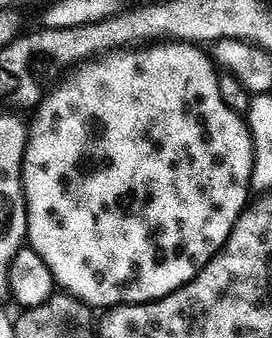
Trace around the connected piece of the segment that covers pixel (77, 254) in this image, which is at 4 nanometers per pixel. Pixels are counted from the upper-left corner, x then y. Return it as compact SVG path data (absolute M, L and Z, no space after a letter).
M152 42L147 46L120 46L115 50L109 50L103 54L97 55L95 58L83 61L75 70L69 71L66 76L68 80L62 81L61 84L41 102L40 109L37 110L36 117L33 118L32 124L30 120L30 127L28 128L28 145L26 146L26 154L24 155L24 197L28 203L27 243L42 258L42 262L46 262L46 266L50 266L50 274L55 278L57 285L59 285L63 291L65 288L74 299L81 300L79 302L81 305L87 306L93 310L111 310L114 308L121 308L124 304L148 304L151 300L161 300L169 296L174 290L186 286L210 263L214 256L220 255L224 243L230 238L230 234L238 222L238 218L244 213L244 209L247 208L250 203L253 168L252 133L249 132L245 117L241 115L241 113L232 110L230 106L222 100L222 93L219 90L220 77L218 75L217 65L210 59L209 53L207 56L203 50L205 50L203 47L197 46L195 43L185 42Z

